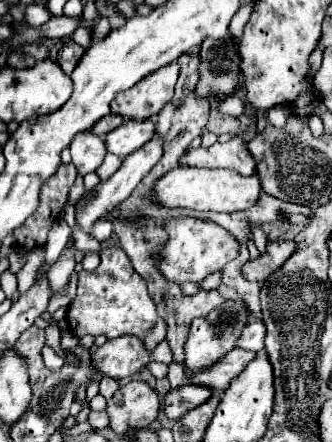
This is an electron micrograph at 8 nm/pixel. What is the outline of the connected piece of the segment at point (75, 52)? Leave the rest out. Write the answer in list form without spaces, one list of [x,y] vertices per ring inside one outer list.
[[[66,41],[64,43],[64,47],[60,49],[60,53],[58,53],[58,63],[60,63],[60,67],[62,67],[62,71],[66,73],[66,75],[70,75],[72,71],[74,71],[74,67],[76,67],[76,63],[80,61],[80,57],[84,55],[84,47],[80,47],[80,45],[76,45],[74,41]]]

